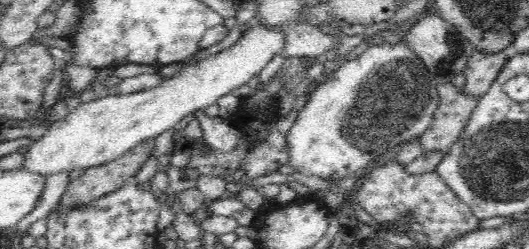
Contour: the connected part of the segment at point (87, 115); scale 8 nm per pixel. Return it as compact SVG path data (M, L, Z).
M260 25L247 29L247 32L234 45L225 48L216 55L197 62L196 65L189 65L181 69L165 82L161 81L159 86L133 92L129 94L110 94L79 105L64 118L52 123L48 130L39 139L34 140L24 154L21 169L38 173L45 177L61 172L86 169L100 164L105 164L119 158L122 154L131 150L139 143L147 140L154 140L163 132L169 133L175 124L187 114L193 114L196 110L203 110L211 104L217 103L217 99L233 90L247 84L252 76L259 74L265 65L275 56L281 54L285 46L285 35L278 28L267 28Z

